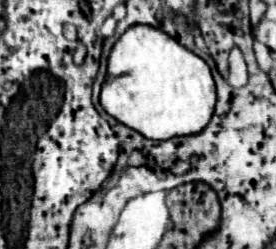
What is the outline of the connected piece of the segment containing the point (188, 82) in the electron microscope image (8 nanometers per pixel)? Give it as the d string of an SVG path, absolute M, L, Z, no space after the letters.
M131 26L113 46L101 106L121 124L151 140L201 132L215 108L215 84L209 66L175 38L153 26Z

